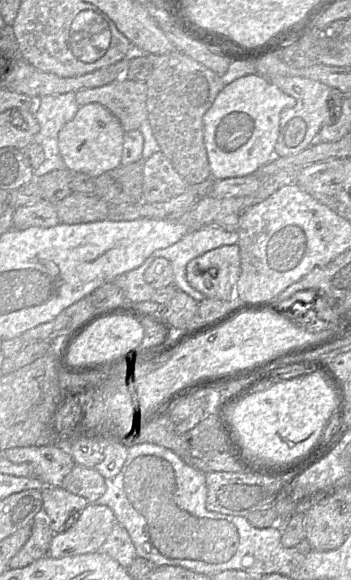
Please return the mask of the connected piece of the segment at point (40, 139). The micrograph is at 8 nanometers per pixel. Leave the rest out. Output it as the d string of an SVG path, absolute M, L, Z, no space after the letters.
M67 92L63 94L46 95L35 99L34 116L40 125L40 129L34 136L33 142L39 144L44 151L44 161L34 170L35 178L40 178L54 170L66 169L58 147L58 134L61 128L74 118L79 109L75 94L76 92Z

